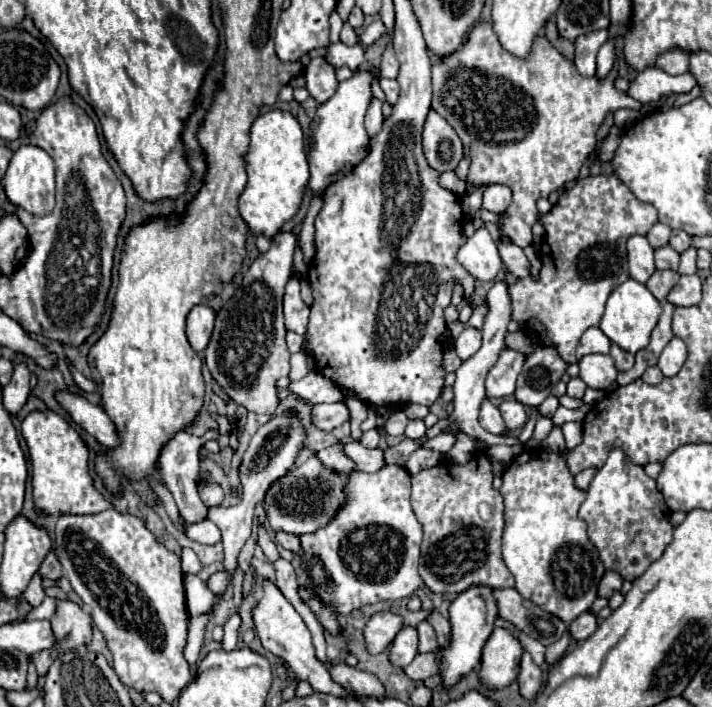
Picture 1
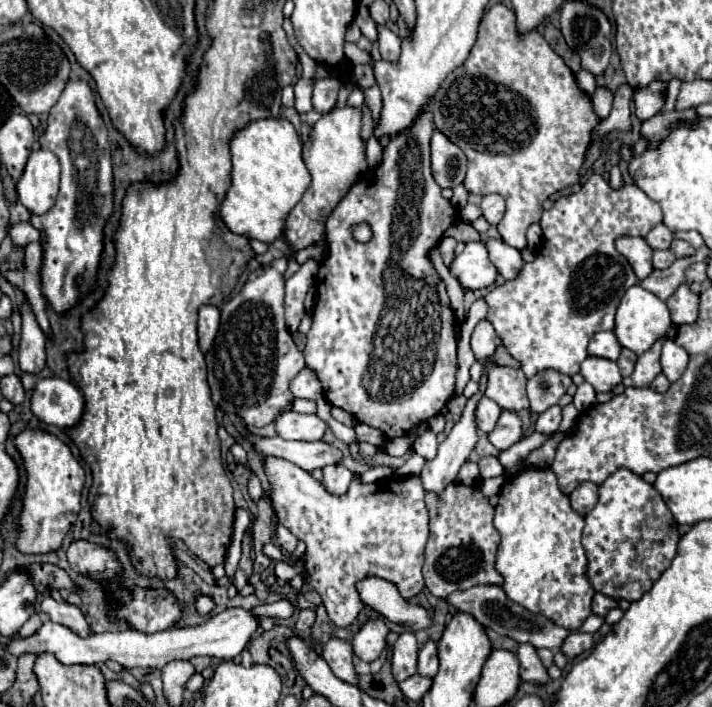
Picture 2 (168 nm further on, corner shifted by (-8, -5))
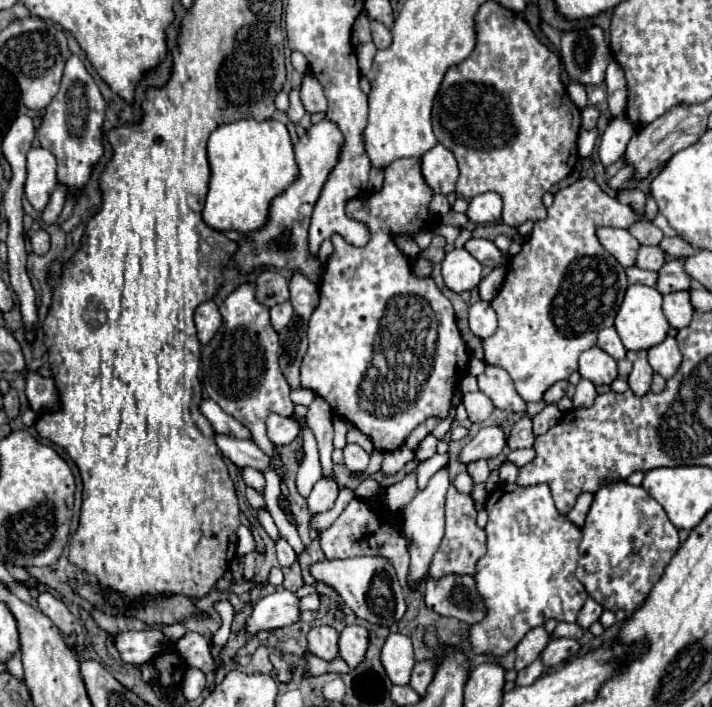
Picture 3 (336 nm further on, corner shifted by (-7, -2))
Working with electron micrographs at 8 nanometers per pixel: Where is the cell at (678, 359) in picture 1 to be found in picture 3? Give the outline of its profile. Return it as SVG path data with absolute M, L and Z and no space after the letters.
M667 336L661 344L647 350L647 362L653 368L653 372L661 374L665 380L671 378L679 364L681 364L681 352L677 348L677 340Z

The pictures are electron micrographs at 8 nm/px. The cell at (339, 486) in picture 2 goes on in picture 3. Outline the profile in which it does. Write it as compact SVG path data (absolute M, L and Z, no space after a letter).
M321 478L313 492L309 494L307 498L307 504L309 504L309 514L315 516L315 514L321 514L321 512L327 512L333 508L335 504L335 498L337 498L337 484L335 484L335 478L327 480L327 478Z

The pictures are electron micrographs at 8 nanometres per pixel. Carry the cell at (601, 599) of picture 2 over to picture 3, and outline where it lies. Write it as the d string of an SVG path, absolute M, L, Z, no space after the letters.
M587 598L585 606L581 608L581 612L579 612L579 616L577 616L577 624L579 624L581 628L585 628L585 630L587 630L593 622L597 622L597 620L599 620L601 612L603 612L603 608L601 608L593 598Z

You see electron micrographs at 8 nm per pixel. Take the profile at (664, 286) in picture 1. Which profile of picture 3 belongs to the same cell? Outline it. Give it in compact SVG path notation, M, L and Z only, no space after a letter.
M631 266L631 268L627 268L625 272L627 272L629 284L647 284L647 286L655 286L655 282L657 282L657 272L641 270L641 268L637 268L637 266Z

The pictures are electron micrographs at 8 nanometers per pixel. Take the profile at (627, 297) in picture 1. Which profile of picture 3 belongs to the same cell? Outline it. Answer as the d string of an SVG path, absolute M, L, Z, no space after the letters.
M633 284L625 292L625 300L615 316L615 330L627 350L649 350L651 346L657 346L665 340L669 332L669 322L661 310L661 292L657 292L651 286L639 286Z

